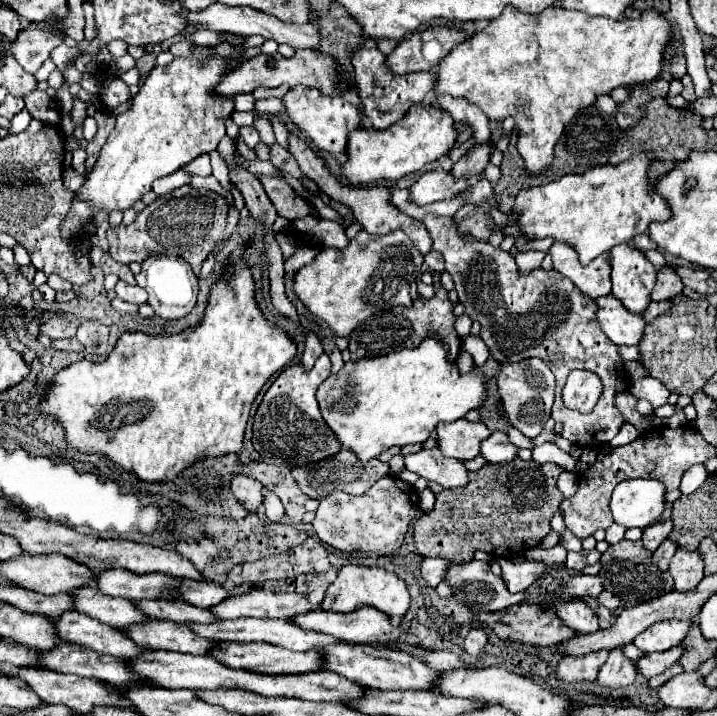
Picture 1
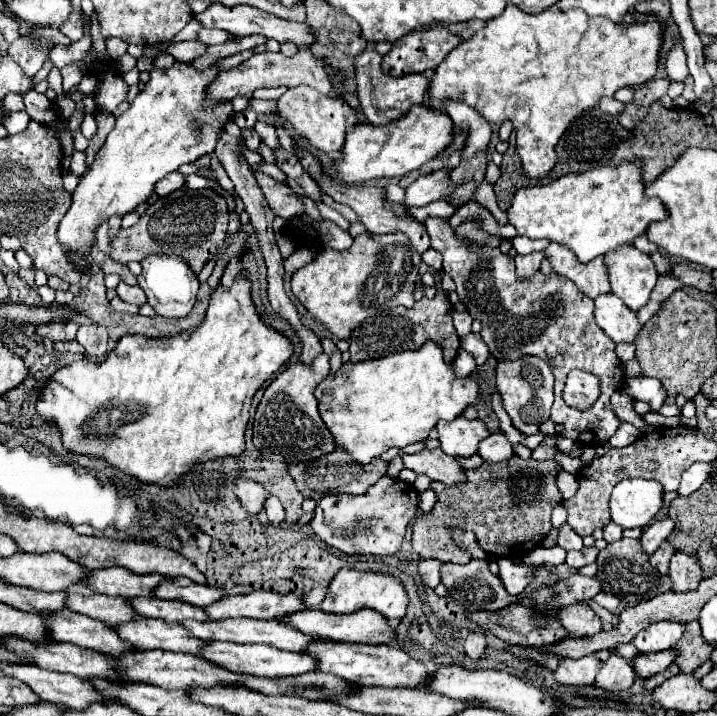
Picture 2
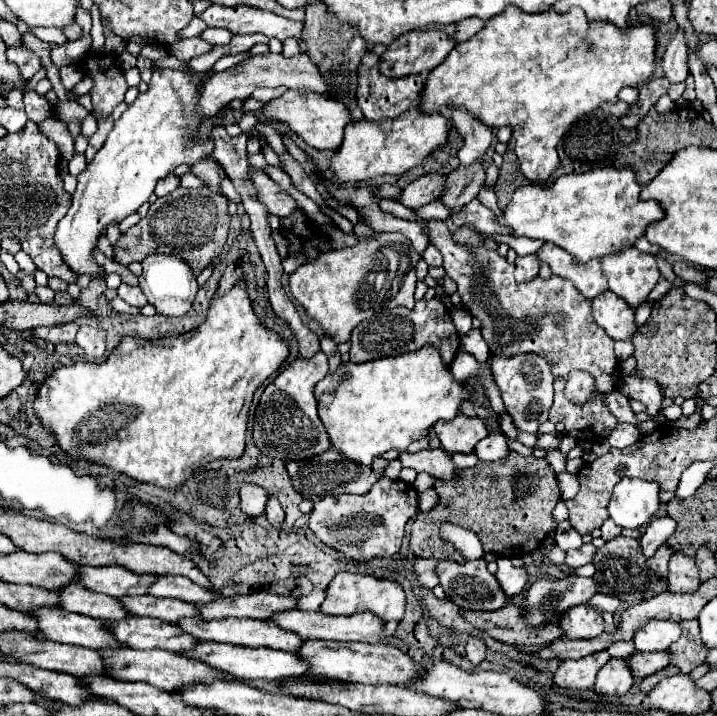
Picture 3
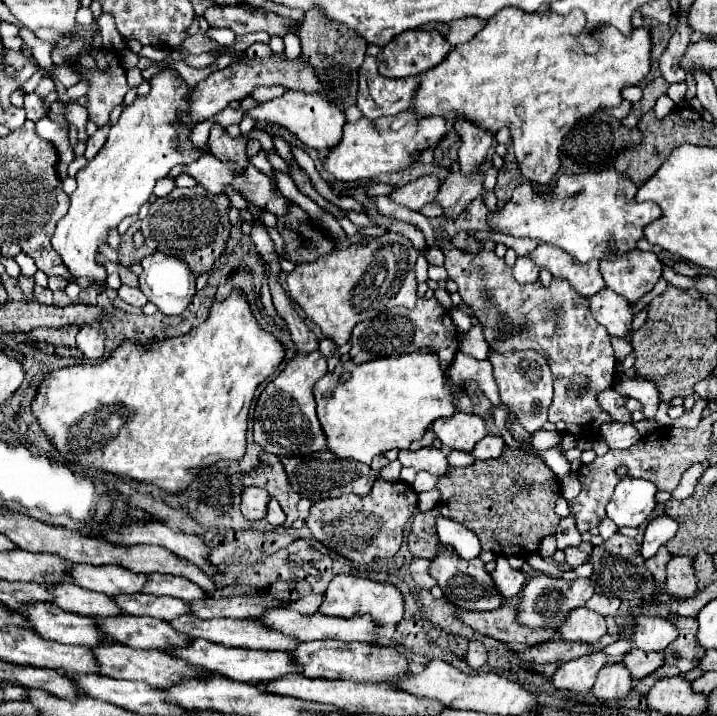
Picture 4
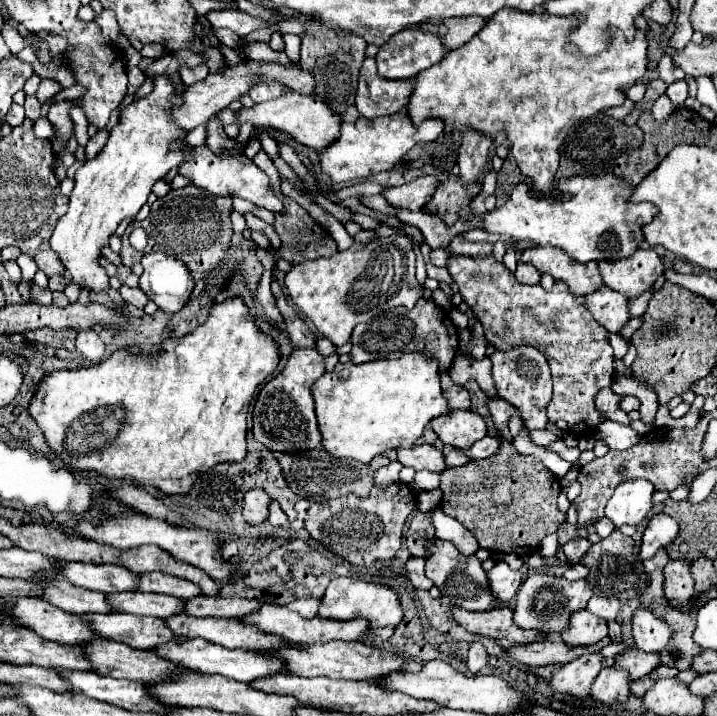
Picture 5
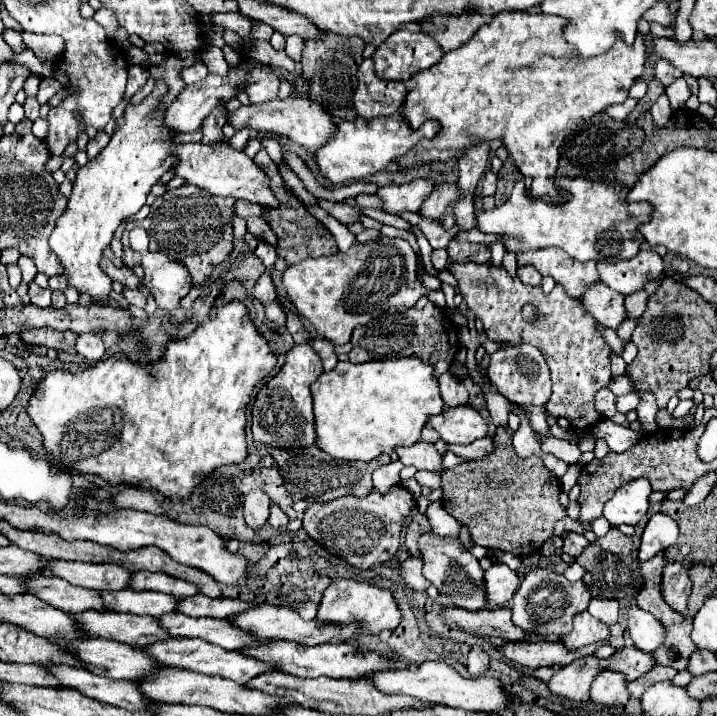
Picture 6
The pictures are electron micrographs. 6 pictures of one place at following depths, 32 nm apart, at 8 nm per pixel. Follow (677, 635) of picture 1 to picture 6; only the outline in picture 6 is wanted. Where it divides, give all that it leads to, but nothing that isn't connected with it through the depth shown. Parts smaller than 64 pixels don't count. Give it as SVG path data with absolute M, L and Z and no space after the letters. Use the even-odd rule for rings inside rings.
M630 606L628 612L628 634L636 648L644 652L658 650L666 640L666 628L650 612L638 606Z

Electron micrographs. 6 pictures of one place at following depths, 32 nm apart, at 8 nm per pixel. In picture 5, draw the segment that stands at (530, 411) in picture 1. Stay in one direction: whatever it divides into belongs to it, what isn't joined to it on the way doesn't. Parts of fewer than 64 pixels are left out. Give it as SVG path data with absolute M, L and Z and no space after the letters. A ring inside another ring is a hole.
M514 348L508 352L494 352L492 360L492 378L498 388L498 396L514 406L524 422L524 426L532 430L544 430L546 406L552 398L552 374L546 358L536 348Z

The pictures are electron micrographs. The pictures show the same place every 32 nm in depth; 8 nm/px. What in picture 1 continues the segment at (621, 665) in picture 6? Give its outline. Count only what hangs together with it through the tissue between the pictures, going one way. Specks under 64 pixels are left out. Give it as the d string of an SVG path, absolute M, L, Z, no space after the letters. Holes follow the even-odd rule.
M676 646L676 648L670 648L668 652L646 654L646 656L642 656L642 658L636 662L636 666L638 666L638 670L650 680L652 676L662 674L666 668L670 668L672 664L676 664L682 654L684 654L684 646Z

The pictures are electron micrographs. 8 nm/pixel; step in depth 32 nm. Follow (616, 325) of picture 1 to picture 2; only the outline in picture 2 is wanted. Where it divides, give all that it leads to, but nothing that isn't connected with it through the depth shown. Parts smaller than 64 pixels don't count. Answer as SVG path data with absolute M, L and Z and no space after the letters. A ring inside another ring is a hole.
M612 292L598 296L594 300L596 304L596 322L598 326L618 344L618 342L636 342L638 332L642 330L642 322L638 320L636 312L630 312L630 308L624 308L624 302L614 296Z

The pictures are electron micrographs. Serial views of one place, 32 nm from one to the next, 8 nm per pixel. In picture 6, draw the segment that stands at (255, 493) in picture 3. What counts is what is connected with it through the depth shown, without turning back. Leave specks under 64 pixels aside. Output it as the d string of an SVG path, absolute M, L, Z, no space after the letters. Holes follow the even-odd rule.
M252 490L244 498L244 518L250 528L260 528L268 520L270 498L262 490Z

